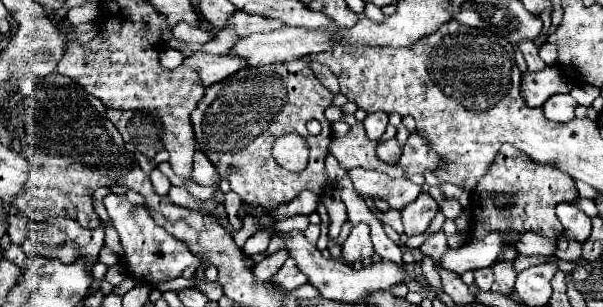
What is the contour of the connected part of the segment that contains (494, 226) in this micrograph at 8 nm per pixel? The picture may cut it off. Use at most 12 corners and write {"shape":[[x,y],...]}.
{"shape":[[501,146],[471,196],[471,240],[563,232],[579,198],[553,164]]}

